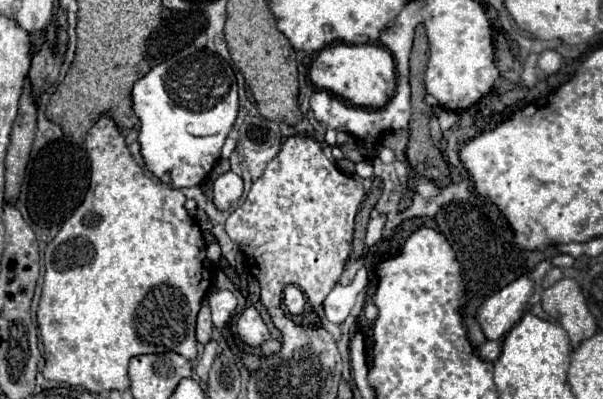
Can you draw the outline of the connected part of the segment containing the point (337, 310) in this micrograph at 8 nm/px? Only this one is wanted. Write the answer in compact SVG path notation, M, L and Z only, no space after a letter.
M361 268L353 280L353 284L349 286L341 286L337 284L333 288L333 292L327 296L325 300L325 316L331 322L339 322L339 326L345 322L345 318L349 316L357 294L367 286L367 270Z

